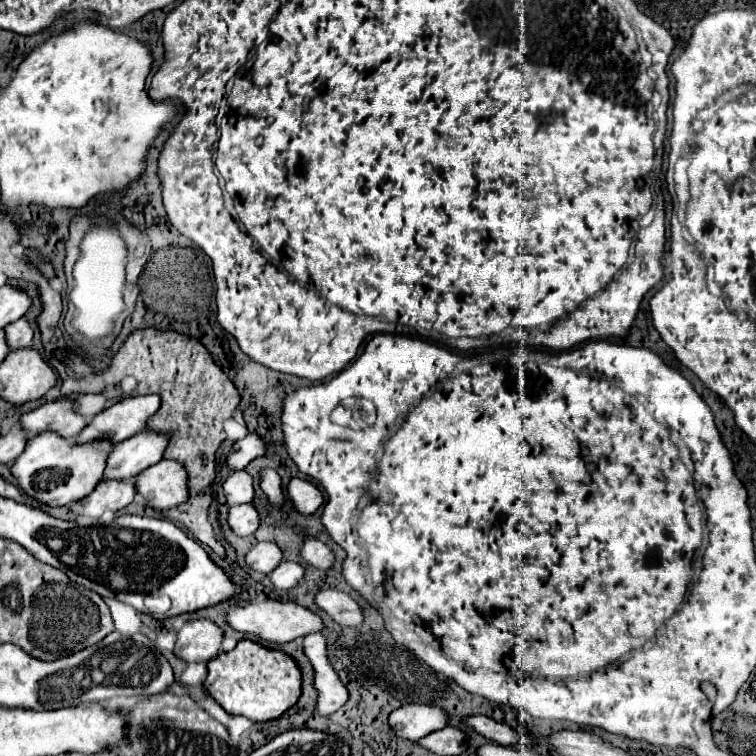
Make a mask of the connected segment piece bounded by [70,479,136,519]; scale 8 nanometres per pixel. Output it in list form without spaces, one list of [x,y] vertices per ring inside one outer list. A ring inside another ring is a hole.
[[[102,481],[94,487],[94,491],[72,503],[72,513],[76,515],[82,515],[82,517],[102,517],[102,511],[110,509],[110,511],[120,511],[124,509],[128,503],[132,503],[136,491],[134,491],[134,483],[128,483],[128,481]]]

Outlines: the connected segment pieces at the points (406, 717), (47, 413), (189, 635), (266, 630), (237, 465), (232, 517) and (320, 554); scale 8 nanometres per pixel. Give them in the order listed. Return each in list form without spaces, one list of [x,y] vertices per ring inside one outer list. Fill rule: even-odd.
[[[404,705],[392,711],[388,717],[388,725],[392,725],[392,731],[408,741],[418,741],[432,731],[444,729],[446,723],[446,713],[430,705]]]
[[[58,399],[52,403],[44,403],[42,407],[30,413],[20,415],[18,425],[30,435],[40,435],[42,431],[54,431],[60,437],[70,439],[84,429],[86,419],[74,411],[70,399]]]
[[[210,619],[188,621],[176,635],[174,655],[186,663],[208,663],[218,655],[222,629]]]
[[[266,599],[262,603],[246,603],[246,605],[236,605],[234,609],[230,609],[226,613],[226,623],[238,631],[238,633],[246,633],[252,635],[260,641],[268,641],[268,643],[288,643],[294,639],[300,639],[308,633],[316,633],[324,629],[322,619],[312,613],[310,609],[304,609],[296,603],[290,601],[276,601],[276,599]]]
[[[250,433],[250,435],[246,435],[244,439],[240,439],[240,441],[236,441],[236,443],[232,445],[230,455],[228,455],[228,459],[226,459],[226,467],[228,467],[230,471],[240,471],[240,469],[244,469],[252,459],[264,455],[264,449],[266,449],[266,447],[264,447],[262,439],[260,439],[256,433]]]
[[[252,503],[246,505],[234,505],[228,511],[228,525],[234,535],[248,537],[258,529],[258,511]]]
[[[306,539],[300,547],[300,557],[316,569],[330,569],[334,563],[332,551],[318,539]]]

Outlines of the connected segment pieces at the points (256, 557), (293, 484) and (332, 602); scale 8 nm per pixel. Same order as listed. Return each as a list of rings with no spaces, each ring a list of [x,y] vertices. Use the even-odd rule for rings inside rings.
[[[262,541],[258,545],[254,545],[246,555],[244,555],[246,563],[254,569],[260,571],[264,575],[268,575],[272,569],[276,569],[276,565],[282,561],[282,551],[278,549],[276,543],[268,543]]]
[[[292,479],[288,483],[288,499],[302,515],[312,515],[324,503],[320,489],[306,479]]]
[[[336,589],[320,591],[314,597],[314,603],[322,611],[326,611],[332,617],[332,621],[338,623],[340,627],[358,627],[364,621],[360,605],[348,593],[342,593]]]

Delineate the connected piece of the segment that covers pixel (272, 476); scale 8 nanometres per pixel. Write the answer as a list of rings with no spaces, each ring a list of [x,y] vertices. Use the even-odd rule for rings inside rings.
[[[262,469],[260,471],[260,487],[274,505],[282,505],[286,501],[284,493],[280,489],[280,475],[274,469]]]

